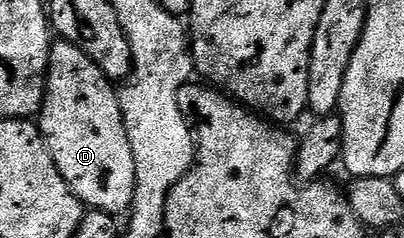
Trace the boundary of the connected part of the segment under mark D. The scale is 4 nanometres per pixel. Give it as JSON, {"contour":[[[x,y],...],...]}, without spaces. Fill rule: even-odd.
{"contour":[[[57,39],[50,50],[38,127],[66,186],[70,186],[81,204],[115,217],[131,209],[136,193],[136,167],[117,89],[89,56],[62,39]]]}

